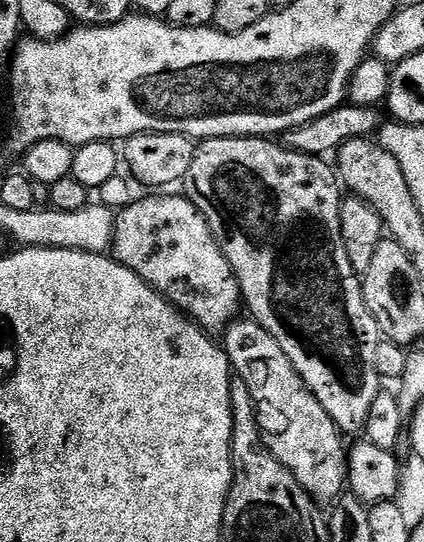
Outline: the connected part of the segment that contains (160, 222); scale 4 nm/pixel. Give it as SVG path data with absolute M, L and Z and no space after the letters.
M178 195L147 196L144 200L135 198L127 207L118 209L110 255L121 266L133 270L133 274L137 274L150 288L162 294L173 307L194 320L200 328L226 329L241 312L239 284L229 266L227 255L223 253L221 246L215 241L215 235L211 233L212 221L199 212L197 206L193 206L193 202L188 200L186 195Z

